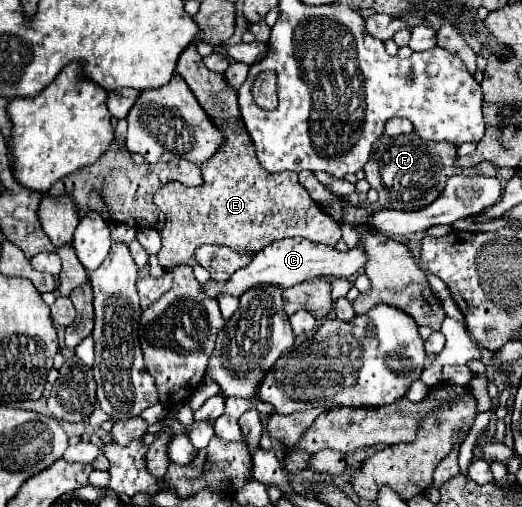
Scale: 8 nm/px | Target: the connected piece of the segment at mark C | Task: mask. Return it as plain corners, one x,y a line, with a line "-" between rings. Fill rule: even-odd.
284,238
278,242
268,244
266,248
262,248
248,266
236,270
230,280
226,282
216,282
216,280
208,280
202,290
206,296
210,298
218,298
222,294
230,294
234,298
240,298
246,290
250,290
252,286
264,286
264,284
274,284
280,288
290,288
294,284
312,280
312,278
320,278
320,276
332,276
332,278
350,278
352,274
356,274
366,262
366,254
362,248
352,248
348,252
338,252
332,246
324,246
318,242
310,242
306,238

